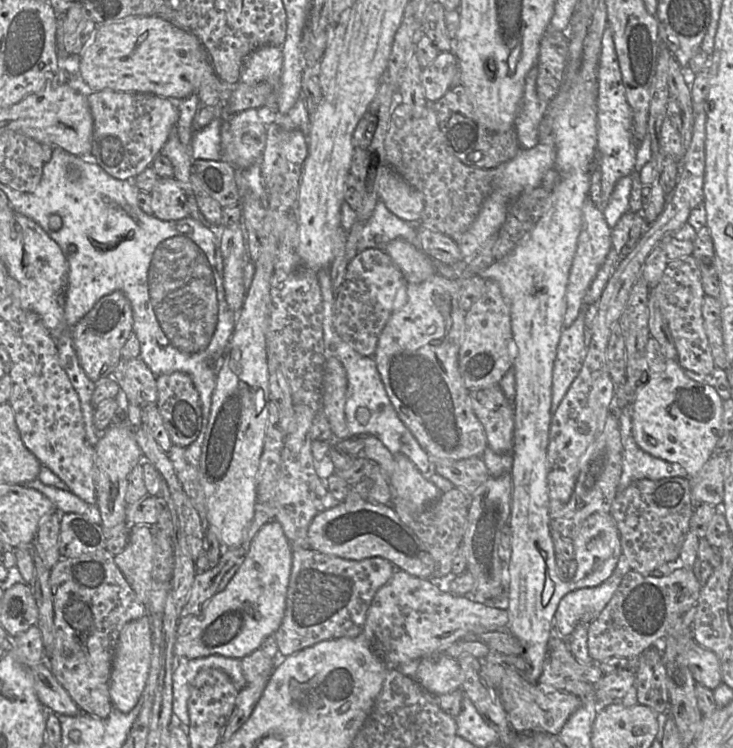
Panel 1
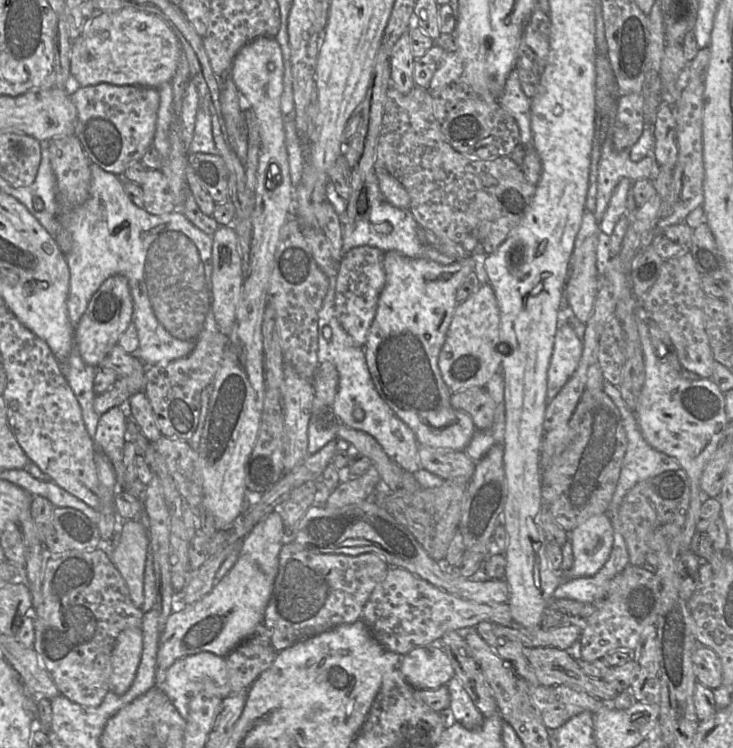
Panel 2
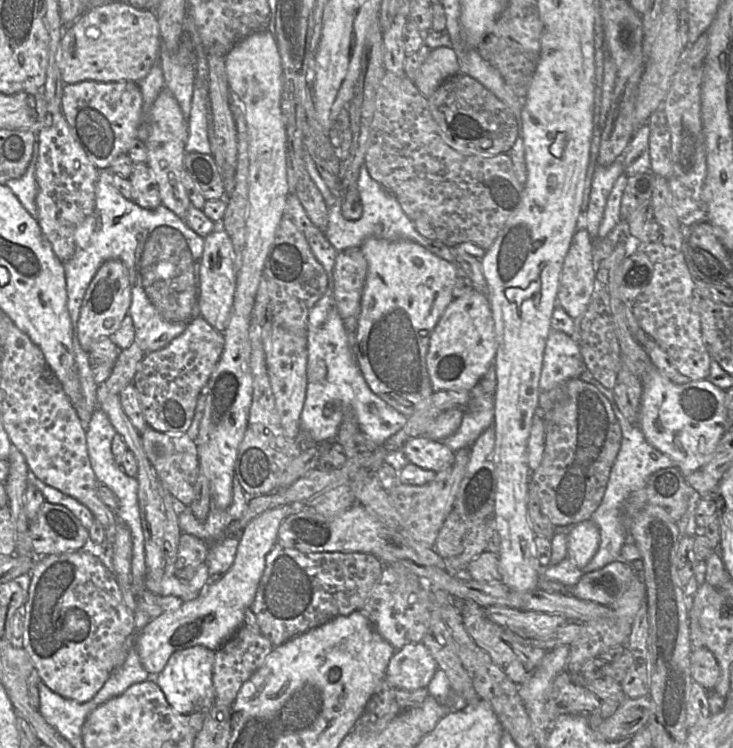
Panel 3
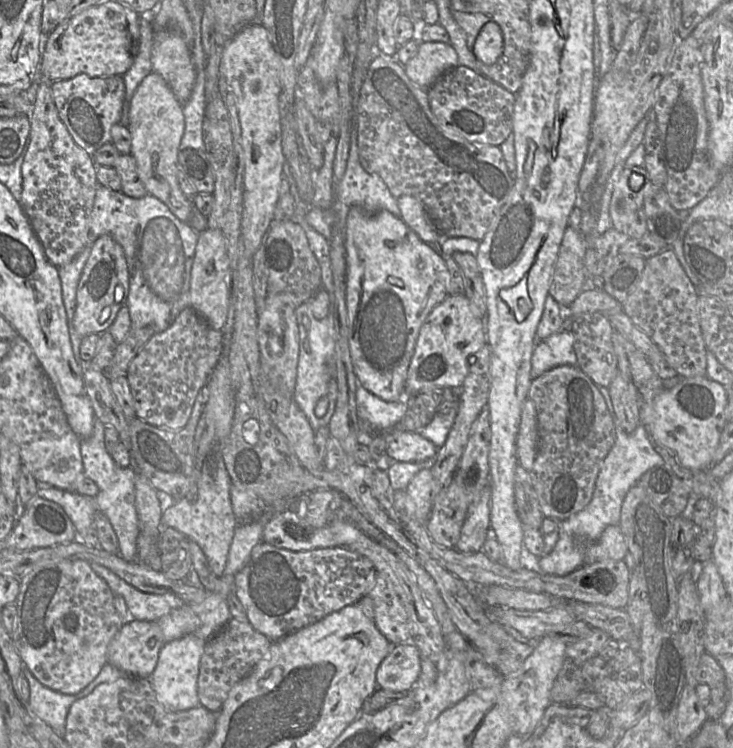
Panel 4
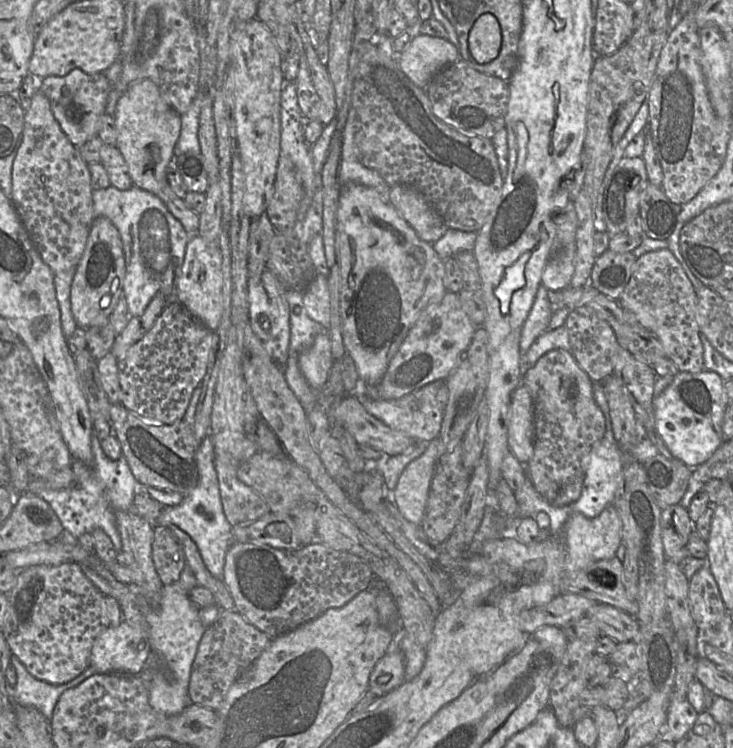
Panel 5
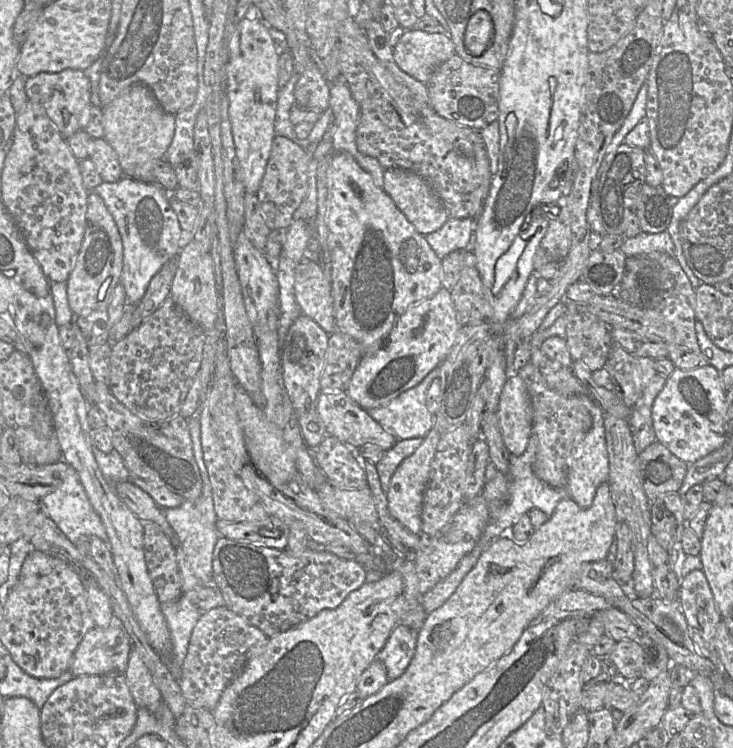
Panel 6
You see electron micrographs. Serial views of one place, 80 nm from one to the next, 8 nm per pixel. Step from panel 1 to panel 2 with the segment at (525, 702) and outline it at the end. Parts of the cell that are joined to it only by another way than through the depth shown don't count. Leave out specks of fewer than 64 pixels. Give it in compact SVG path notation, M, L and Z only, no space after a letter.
M527 684L527 695L544 726L552 732L584 711L595 714L604 704L585 691L568 685L541 687Z

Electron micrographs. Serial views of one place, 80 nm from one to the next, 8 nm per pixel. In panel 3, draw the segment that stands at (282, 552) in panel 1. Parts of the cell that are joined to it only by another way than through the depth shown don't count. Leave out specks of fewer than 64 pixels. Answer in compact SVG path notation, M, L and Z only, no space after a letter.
M302 503L286 504L252 519L241 533L232 566L222 577L210 580L196 599L183 603L175 611L164 612L135 634L134 648L142 666L151 676L156 676L164 669L174 652L194 646L216 651L243 626L245 613L255 599L265 569L266 555L277 544L281 522L303 508Z

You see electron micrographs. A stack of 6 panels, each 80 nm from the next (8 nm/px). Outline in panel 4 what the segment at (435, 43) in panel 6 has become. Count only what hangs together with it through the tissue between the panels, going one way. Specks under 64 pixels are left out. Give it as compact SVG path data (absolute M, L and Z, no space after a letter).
M420 41L416 54L404 65L404 70L416 86L428 91L441 75L457 65L458 55L450 43Z

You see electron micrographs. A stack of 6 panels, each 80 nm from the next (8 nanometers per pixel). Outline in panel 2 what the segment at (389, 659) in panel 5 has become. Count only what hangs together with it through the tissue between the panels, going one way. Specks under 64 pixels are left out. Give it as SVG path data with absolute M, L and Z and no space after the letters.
M438 645L421 646L402 656L399 669L414 690L434 690L454 677L452 664Z

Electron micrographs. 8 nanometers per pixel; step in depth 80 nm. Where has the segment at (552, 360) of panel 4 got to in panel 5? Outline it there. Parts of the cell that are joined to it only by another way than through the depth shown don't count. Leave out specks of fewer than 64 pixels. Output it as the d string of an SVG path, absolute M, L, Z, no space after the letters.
M566 324L544 332L531 344L529 350L522 354L521 369L523 373L533 367L544 354L555 349L571 351Z

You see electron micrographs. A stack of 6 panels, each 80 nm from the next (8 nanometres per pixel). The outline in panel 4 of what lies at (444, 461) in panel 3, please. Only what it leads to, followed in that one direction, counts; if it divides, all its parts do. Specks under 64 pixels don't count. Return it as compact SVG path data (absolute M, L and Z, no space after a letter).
M396 432L388 436L385 454L396 461L422 462L433 460L438 447L418 433Z

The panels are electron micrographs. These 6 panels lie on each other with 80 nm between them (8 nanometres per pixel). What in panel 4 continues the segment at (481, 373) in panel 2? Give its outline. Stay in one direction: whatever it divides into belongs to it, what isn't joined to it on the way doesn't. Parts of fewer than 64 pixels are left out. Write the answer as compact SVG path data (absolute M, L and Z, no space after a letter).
M448 295L435 306L417 339L405 384L406 395L416 395L435 388L460 390L470 366L476 361L476 353L487 344L485 324L486 318L472 313L469 300L464 295Z

